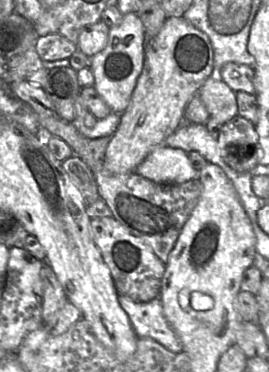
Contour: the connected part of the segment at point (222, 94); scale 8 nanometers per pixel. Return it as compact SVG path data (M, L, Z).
M209 77L199 89L198 95L210 118L218 123L225 124L238 115L236 92L221 79Z

